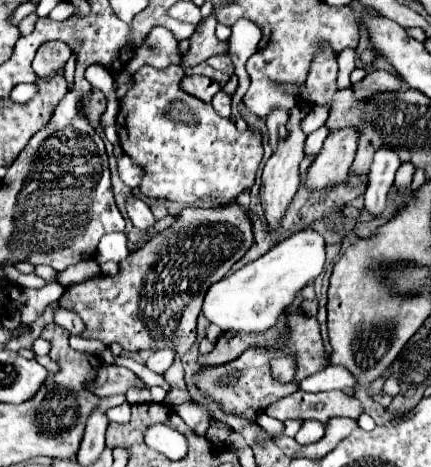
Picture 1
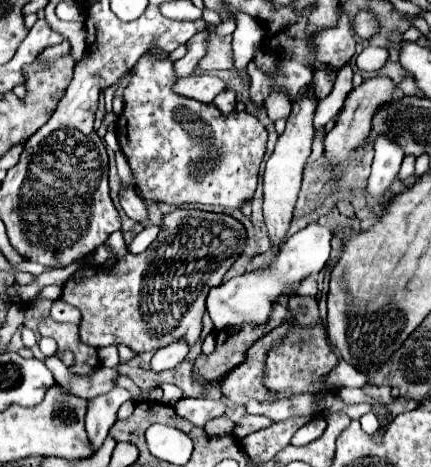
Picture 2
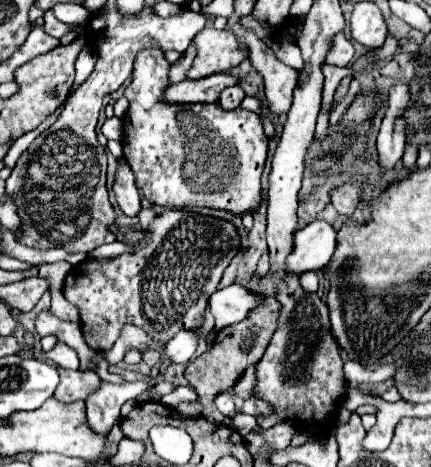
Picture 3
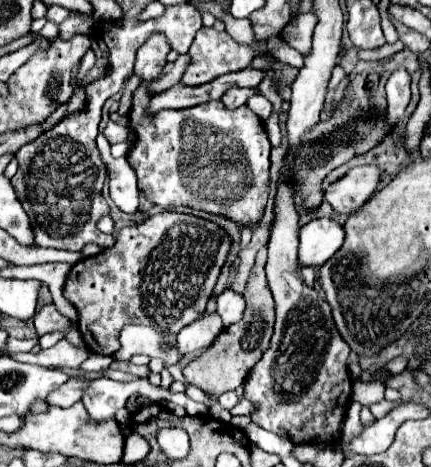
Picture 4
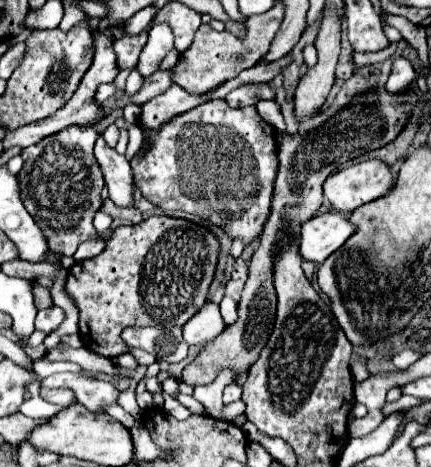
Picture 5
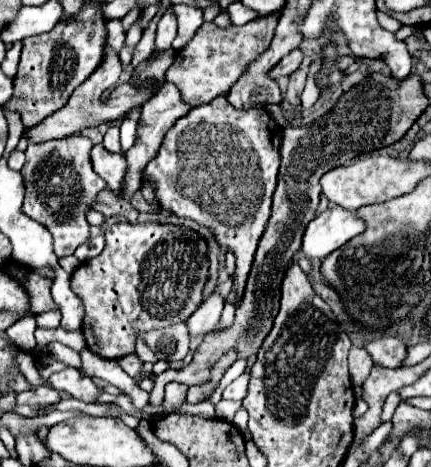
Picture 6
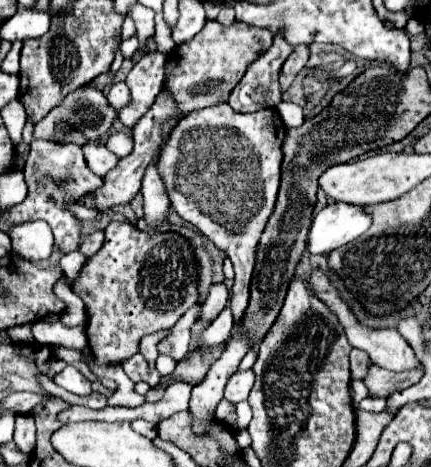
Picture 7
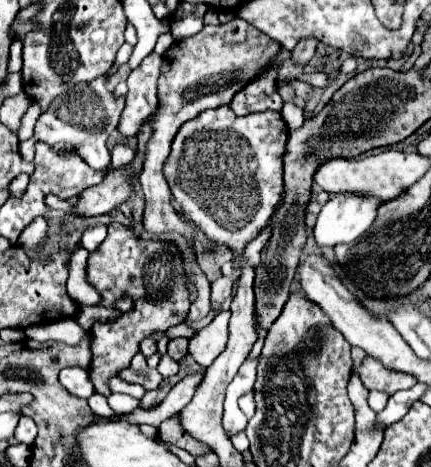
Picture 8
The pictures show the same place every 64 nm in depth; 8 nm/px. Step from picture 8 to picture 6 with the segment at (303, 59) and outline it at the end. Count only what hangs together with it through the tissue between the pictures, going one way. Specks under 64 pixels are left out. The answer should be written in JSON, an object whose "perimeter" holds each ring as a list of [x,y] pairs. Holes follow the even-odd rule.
{"perimeter":[[[296,48],[294,52],[290,52],[288,56],[284,56],[282,60],[280,60],[280,64],[276,66],[276,68],[272,68],[272,72],[270,72],[270,76],[272,78],[280,78],[280,76],[290,76],[294,70],[298,70],[298,66],[300,66],[300,62],[302,62],[302,58],[304,58],[304,54]]]}

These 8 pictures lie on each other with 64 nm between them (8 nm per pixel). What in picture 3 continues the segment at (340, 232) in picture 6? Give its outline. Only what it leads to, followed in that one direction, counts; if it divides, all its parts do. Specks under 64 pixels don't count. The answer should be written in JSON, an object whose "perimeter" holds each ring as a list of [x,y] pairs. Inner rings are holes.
{"perimeter":[[[326,220],[310,222],[294,234],[294,250],[288,256],[288,270],[294,274],[322,270],[330,262],[336,244],[338,238],[332,224]]]}

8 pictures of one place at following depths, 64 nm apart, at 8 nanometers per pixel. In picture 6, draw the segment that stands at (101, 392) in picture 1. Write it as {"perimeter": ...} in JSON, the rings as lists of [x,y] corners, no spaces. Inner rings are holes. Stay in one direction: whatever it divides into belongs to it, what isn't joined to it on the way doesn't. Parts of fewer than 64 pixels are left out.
{"perimeter":[[[48,386],[20,392],[16,396],[16,406],[20,406],[20,404],[30,404],[30,406],[32,404],[54,404],[54,402],[60,402],[60,394],[58,394],[58,390],[48,388]]]}

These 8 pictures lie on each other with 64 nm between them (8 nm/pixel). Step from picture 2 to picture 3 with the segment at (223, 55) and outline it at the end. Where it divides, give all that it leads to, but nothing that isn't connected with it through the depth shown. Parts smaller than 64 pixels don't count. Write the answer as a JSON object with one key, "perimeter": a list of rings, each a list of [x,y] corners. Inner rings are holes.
{"perimeter":[[[206,26],[196,34],[194,46],[196,58],[188,70],[188,80],[200,80],[216,72],[226,72],[248,58],[244,48],[240,48],[236,42],[230,42],[230,34],[226,34],[226,30],[220,32],[212,26]]]}

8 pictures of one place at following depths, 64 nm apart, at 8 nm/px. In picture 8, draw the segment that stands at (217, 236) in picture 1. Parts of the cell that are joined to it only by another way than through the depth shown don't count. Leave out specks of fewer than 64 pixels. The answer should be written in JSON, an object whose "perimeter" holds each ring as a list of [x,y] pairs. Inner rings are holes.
{"perimeter":[[[118,222],[108,226],[108,236],[88,258],[88,280],[102,294],[102,306],[114,308],[114,300],[122,294],[132,296],[134,310],[124,312],[116,322],[98,322],[94,324],[92,336],[92,364],[88,368],[90,380],[96,386],[96,392],[110,396],[108,380],[114,378],[120,370],[130,366],[132,356],[138,352],[138,342],[150,336],[156,330],[168,330],[184,322],[190,308],[188,298],[188,280],[184,274],[184,262],[168,242],[150,242],[136,238],[134,232]]]}

